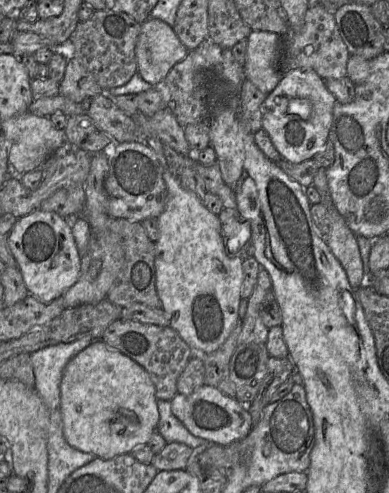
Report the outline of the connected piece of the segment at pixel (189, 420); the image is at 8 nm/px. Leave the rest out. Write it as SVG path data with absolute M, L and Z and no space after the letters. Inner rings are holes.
M207 384L196 389L191 395L177 393L170 403L172 413L191 434L221 446L243 440L253 428L248 406Z

